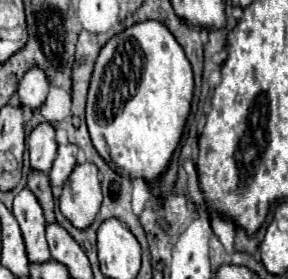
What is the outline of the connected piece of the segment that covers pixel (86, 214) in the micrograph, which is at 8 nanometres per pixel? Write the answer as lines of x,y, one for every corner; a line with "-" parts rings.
82,162
74,168
68,184
62,190
58,200
58,208
66,220
72,222
74,228
86,230
102,204
102,192
98,182
98,172
94,164

